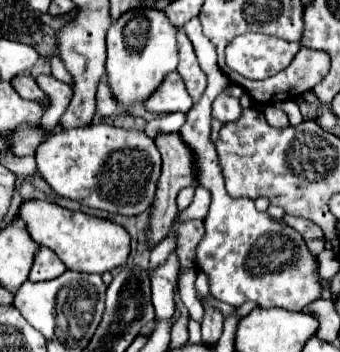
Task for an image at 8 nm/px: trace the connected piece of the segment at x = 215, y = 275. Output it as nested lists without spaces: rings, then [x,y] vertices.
[[[192,18],[184,26],[188,38],[194,44],[200,68],[208,76],[208,86],[200,102],[196,102],[190,112],[186,114],[186,122],[180,128],[180,138],[194,156],[194,172],[196,184],[206,188],[212,196],[210,212],[204,220],[206,234],[198,244],[198,258],[196,266],[210,276],[210,292],[220,302],[230,306],[242,306],[244,302],[252,300],[258,302],[262,308],[286,308],[286,310],[302,310],[306,304],[316,300],[324,286],[316,274],[316,258],[306,250],[302,236],[268,216],[268,212],[258,212],[254,208],[254,200],[250,198],[232,198],[224,188],[224,176],[218,162],[218,152],[214,142],[210,140],[210,112],[212,102],[226,86],[228,78],[216,64],[216,50],[214,44],[202,34],[198,18]]]

